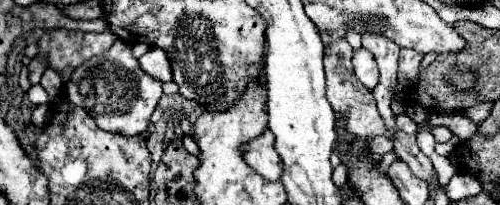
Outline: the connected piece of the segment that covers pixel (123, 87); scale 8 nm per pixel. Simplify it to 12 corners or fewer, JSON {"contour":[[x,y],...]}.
{"contour":[[119,38],[63,90],[101,130],[147,132],[163,94]]}

